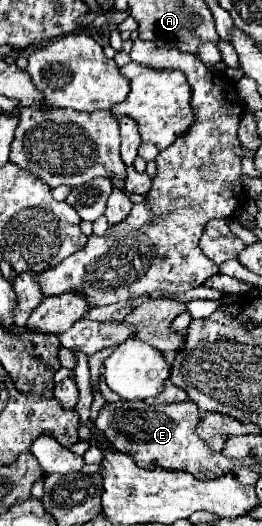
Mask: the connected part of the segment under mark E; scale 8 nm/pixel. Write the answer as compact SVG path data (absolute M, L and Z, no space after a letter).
M119 400L107 402L95 420L101 434L121 452L133 456L135 464L143 468L163 468L177 472L191 472L203 480L223 476L231 472L233 460L225 458L221 452L211 452L207 444L195 434L201 414L193 402L177 402L169 406L149 406L141 400Z

